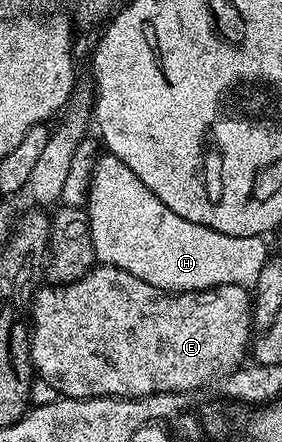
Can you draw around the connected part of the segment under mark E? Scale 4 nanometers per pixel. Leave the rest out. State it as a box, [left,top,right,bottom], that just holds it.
[32,266,253,400]

